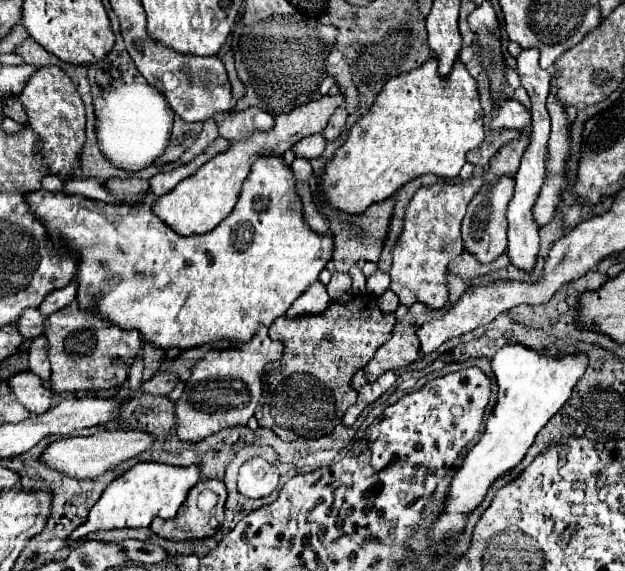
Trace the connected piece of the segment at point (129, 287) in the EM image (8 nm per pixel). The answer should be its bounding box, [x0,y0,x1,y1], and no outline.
[26,157,334,349]

